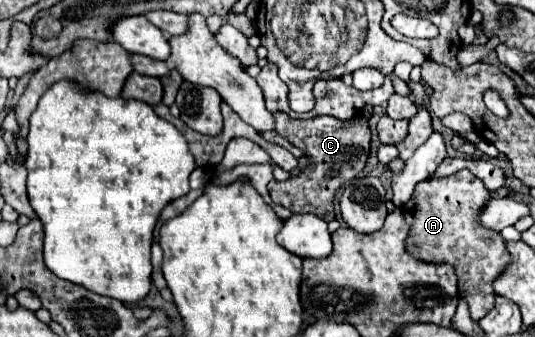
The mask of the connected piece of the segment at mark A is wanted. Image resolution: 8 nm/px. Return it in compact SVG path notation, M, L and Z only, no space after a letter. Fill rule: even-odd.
M459 171L445 179L427 179L415 187L409 205L403 207L405 221L411 231L407 251L427 263L451 263L459 277L459 291L465 293L471 317L479 321L493 307L493 281L497 273L509 265L509 251L499 231L489 231L479 225L479 213L489 201L489 189L473 177L471 171Z

